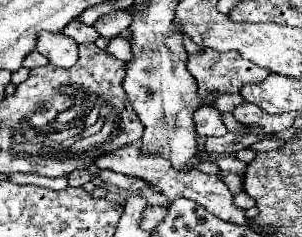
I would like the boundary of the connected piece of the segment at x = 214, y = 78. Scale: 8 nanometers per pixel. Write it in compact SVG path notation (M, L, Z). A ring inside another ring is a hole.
M205 49L201 55L189 57L189 73L197 79L199 97L203 105L211 105L215 93L239 93L245 83L259 83L269 71L241 59L235 51L217 53ZM205 93L213 93L205 97Z

